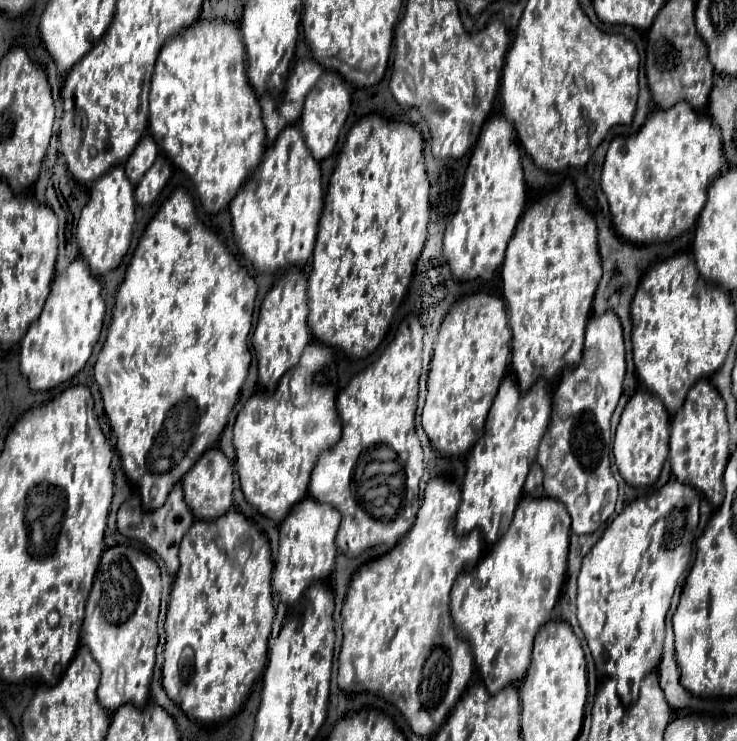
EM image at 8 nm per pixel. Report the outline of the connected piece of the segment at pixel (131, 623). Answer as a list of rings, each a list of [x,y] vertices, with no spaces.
[[[115,545],[103,553],[85,607],[81,641],[89,647],[91,657],[101,669],[101,683],[97,689],[97,697],[101,705],[109,711],[115,711],[123,703],[145,707],[149,701],[149,683],[155,667],[155,649],[157,649],[159,601],[161,601],[161,571],[159,565],[151,561],[149,555],[131,545]]]

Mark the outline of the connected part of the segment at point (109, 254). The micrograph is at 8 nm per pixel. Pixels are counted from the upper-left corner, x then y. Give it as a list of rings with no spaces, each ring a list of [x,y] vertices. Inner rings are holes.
[[[121,165],[111,167],[101,179],[97,179],[91,187],[89,201],[81,211],[77,223],[77,243],[81,257],[89,263],[93,275],[103,275],[115,269],[123,255],[129,251],[131,235],[135,223],[135,199],[133,199],[133,185],[125,177]]]

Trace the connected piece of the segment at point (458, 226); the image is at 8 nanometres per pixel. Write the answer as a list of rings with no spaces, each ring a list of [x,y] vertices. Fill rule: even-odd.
[[[503,115],[485,121],[473,155],[467,165],[459,209],[445,229],[443,253],[459,281],[483,277],[487,279],[505,257],[507,243],[527,203],[527,187],[521,167],[521,151],[513,125]]]

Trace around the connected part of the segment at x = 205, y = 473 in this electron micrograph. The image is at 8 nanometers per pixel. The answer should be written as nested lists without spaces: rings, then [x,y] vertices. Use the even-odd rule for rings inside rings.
[[[209,449],[183,477],[181,487],[185,491],[185,501],[197,519],[217,519],[227,513],[233,503],[233,463],[223,455],[221,449]]]

